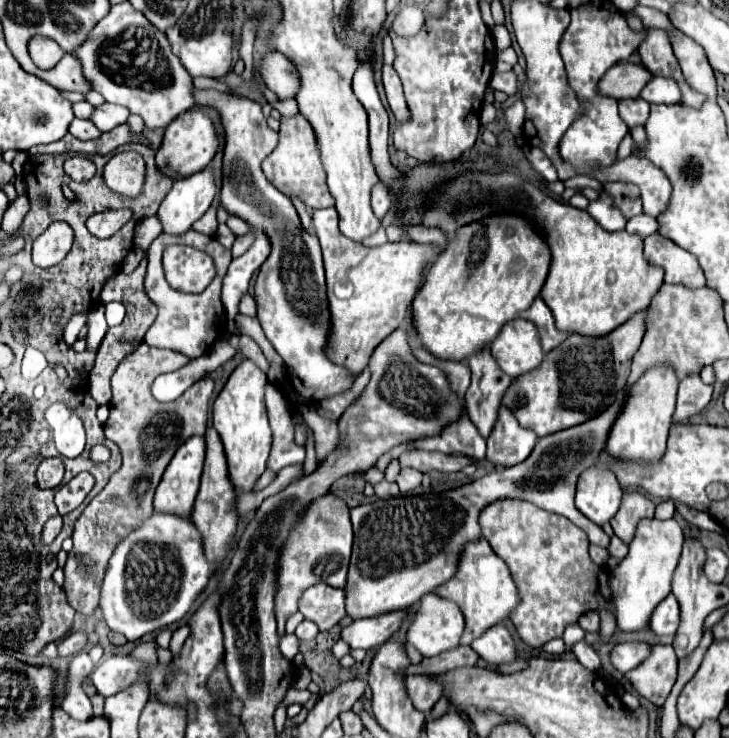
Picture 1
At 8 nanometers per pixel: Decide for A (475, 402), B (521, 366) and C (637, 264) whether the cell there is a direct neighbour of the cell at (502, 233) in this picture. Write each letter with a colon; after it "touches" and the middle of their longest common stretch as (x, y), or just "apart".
A: touches (476, 353)
B: touches (501, 330)
C: touches (527, 223)

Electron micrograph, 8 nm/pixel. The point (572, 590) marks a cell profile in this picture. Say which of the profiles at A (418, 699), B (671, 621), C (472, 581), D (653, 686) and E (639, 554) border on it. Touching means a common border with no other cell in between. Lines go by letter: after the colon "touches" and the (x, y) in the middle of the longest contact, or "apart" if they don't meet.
A: apart
B: apart
C: touches (508, 570)
D: apart
E: touches (611, 601)

